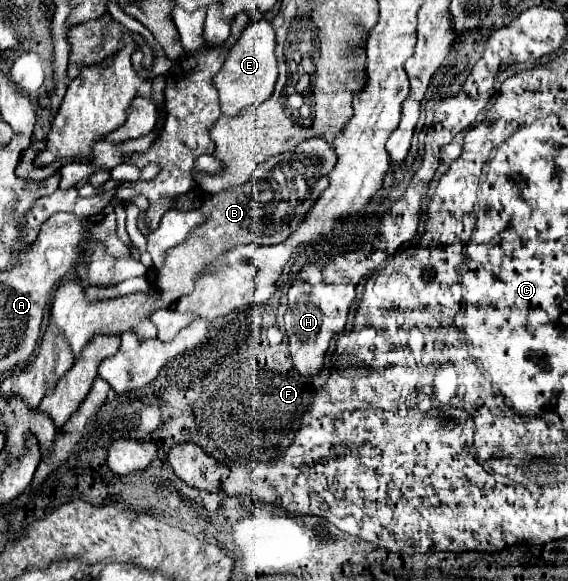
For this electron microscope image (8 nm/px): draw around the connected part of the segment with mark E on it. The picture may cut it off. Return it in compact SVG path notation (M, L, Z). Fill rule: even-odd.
M258 20L258 22L250 22L244 28L240 40L228 52L220 72L212 78L212 84L216 86L220 96L220 110L224 116L238 116L242 114L244 108L260 106L272 96L278 78L274 48L276 48L276 36L270 22Z

